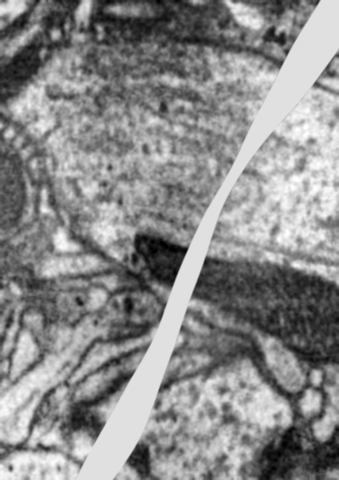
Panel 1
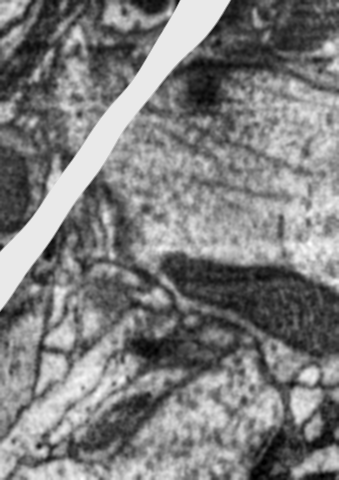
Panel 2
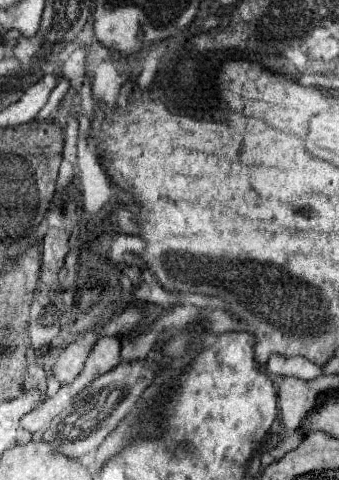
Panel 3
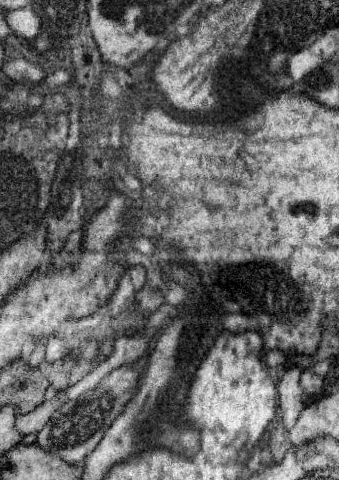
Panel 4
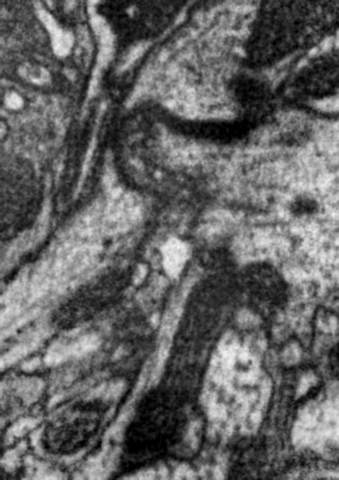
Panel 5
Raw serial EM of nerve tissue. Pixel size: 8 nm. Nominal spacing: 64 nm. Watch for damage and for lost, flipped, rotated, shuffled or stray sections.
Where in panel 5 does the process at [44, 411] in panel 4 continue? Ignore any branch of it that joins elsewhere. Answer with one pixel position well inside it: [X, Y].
[18, 430]

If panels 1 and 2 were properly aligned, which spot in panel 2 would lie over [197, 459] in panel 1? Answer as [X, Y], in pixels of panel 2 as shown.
[200, 463]

